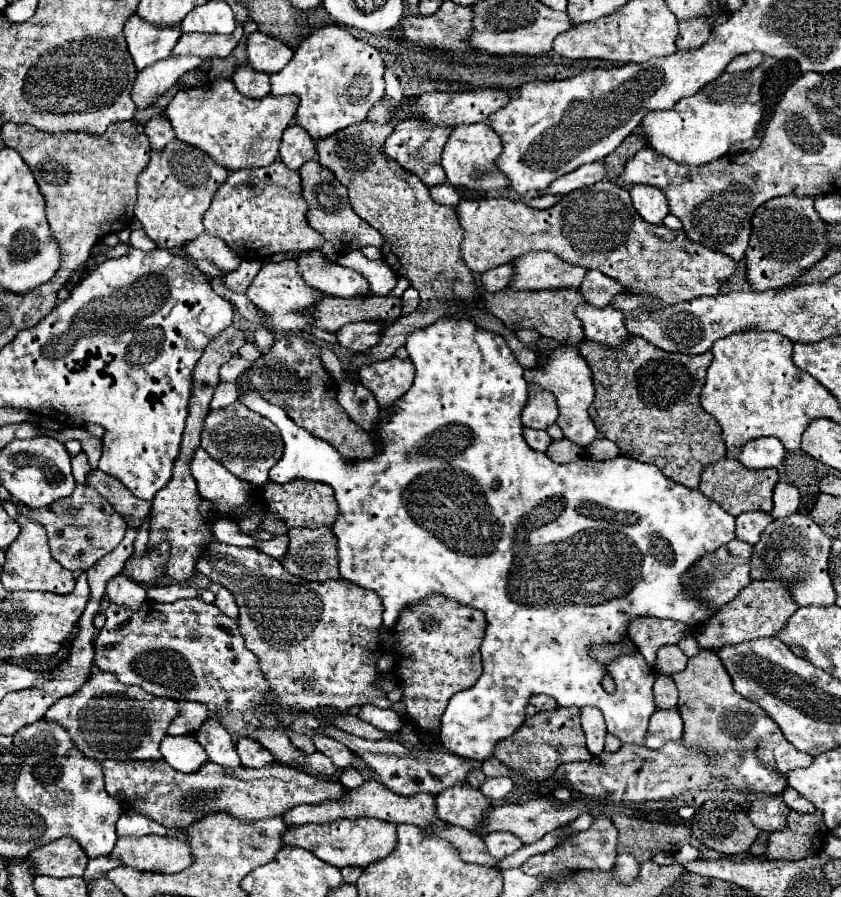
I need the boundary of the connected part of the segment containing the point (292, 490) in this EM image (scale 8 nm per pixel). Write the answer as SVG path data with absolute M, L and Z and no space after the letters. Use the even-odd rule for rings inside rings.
M291 480L285 484L267 482L261 488L261 494L269 506L269 510L289 528L301 526L301 528L321 528L321 526L333 526L337 518L337 502L333 496L333 490L329 484L323 482L311 482L311 480Z

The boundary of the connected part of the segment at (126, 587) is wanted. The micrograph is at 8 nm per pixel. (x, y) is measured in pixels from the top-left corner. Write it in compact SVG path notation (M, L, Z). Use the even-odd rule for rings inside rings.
M117 574L111 580L107 580L105 592L111 602L115 602L119 606L131 606L131 610L137 610L147 600L145 588L123 574Z

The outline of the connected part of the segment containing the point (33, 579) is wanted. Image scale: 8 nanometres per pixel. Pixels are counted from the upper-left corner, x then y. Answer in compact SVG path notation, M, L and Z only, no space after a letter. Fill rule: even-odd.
M21 512L17 514L17 522L21 526L21 532L5 552L5 564L1 576L3 586L7 590L47 590L55 594L69 594L75 588L75 576L73 572L65 570L59 562L51 558L45 528Z

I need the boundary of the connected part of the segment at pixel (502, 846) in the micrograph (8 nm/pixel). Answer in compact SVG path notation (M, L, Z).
M489 832L485 836L485 844L487 844L487 850L491 852L491 856L499 858L499 860L513 854L515 850L519 850L523 846L523 842L511 832Z

